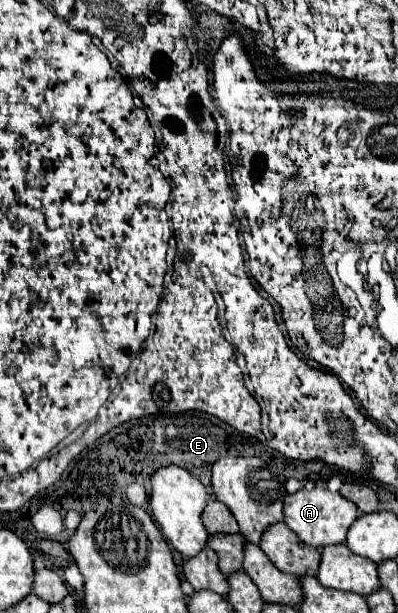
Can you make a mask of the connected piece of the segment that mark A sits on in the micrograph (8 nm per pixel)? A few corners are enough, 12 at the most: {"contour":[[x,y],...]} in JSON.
{"contour":[[327,487],[287,495],[283,513],[315,549],[345,543],[357,507]]}

